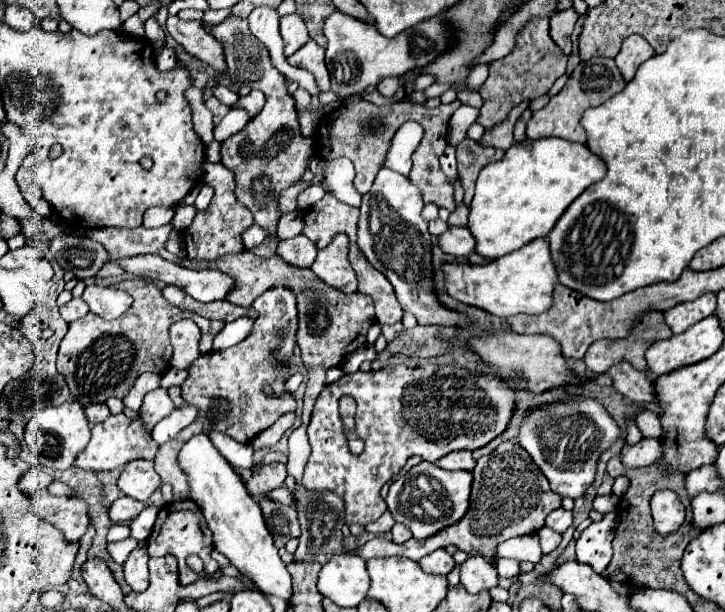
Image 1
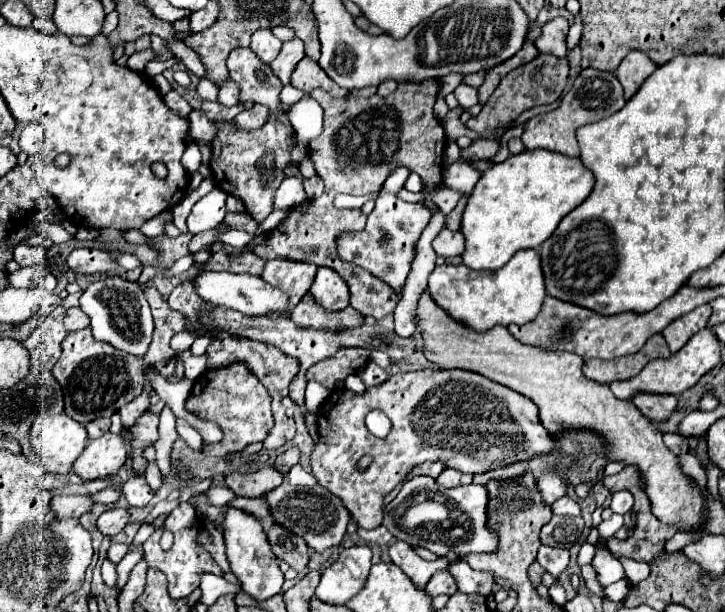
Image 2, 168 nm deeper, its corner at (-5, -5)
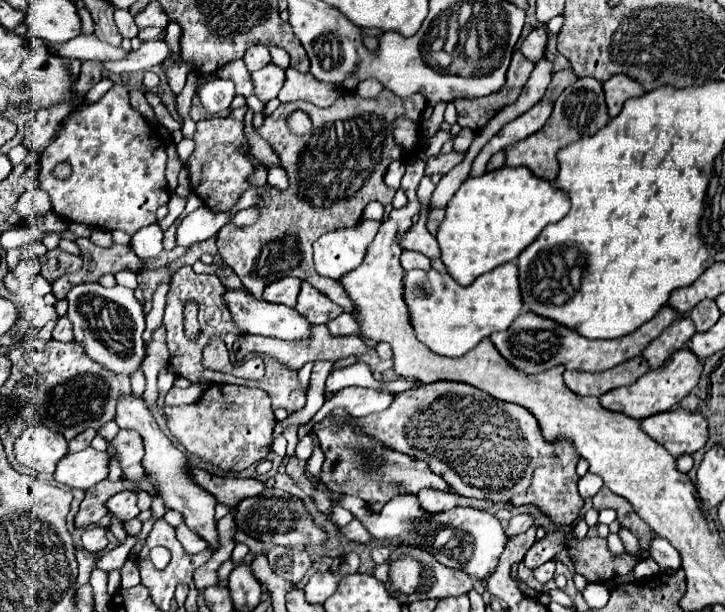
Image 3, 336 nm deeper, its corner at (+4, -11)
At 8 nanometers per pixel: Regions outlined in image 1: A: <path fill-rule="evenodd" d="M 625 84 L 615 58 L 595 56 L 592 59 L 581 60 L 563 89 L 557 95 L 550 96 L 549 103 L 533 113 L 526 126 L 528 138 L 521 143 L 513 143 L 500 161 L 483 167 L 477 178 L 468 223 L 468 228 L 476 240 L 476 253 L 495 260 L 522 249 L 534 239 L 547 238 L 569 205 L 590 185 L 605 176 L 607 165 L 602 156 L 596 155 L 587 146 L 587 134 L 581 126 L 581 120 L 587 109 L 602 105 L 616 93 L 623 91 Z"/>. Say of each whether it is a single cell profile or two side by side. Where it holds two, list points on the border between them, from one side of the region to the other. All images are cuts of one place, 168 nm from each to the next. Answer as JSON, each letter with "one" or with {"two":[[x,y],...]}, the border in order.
{"A":{"two":[[528,138],[558,136],[585,143]]}}

